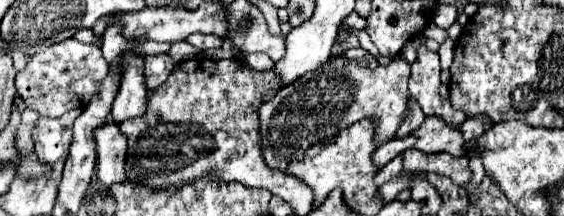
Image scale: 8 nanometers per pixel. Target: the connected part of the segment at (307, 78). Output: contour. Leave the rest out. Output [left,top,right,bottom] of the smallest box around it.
[259,57,409,171]

